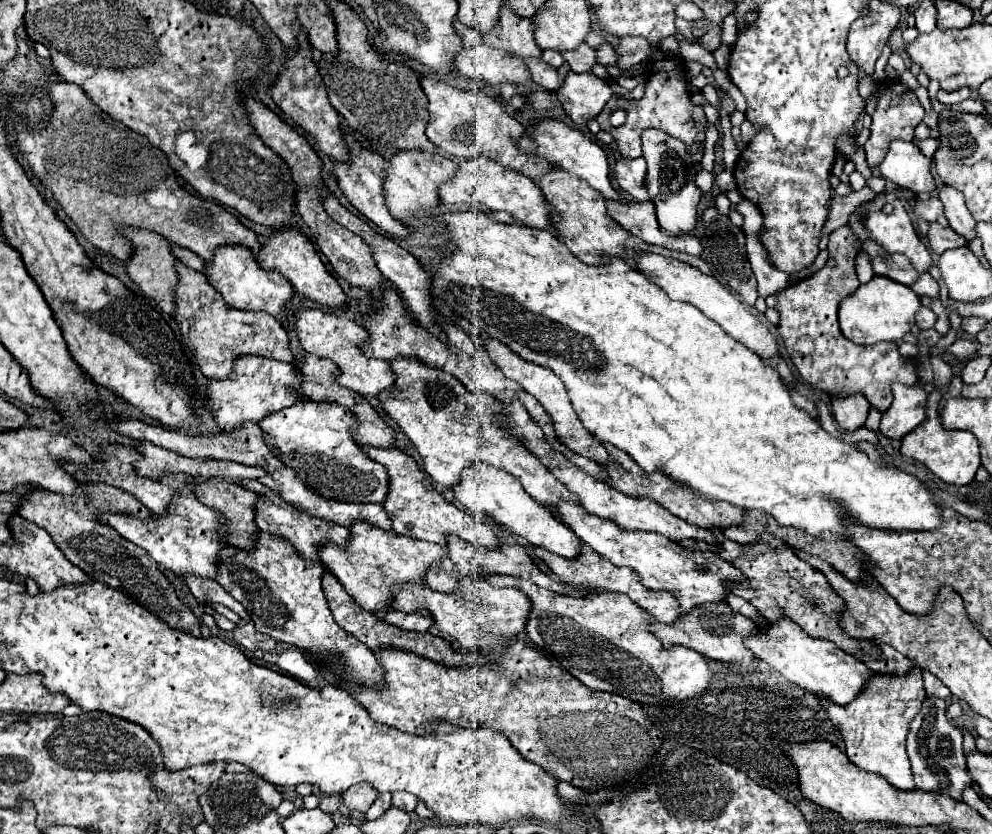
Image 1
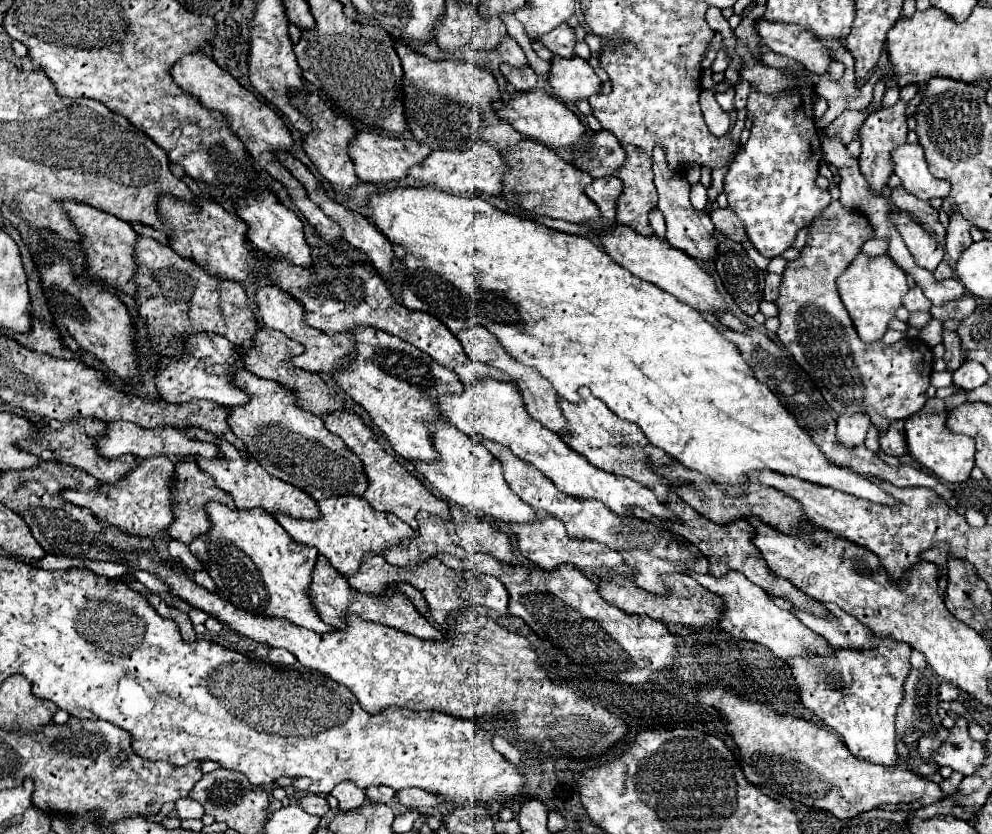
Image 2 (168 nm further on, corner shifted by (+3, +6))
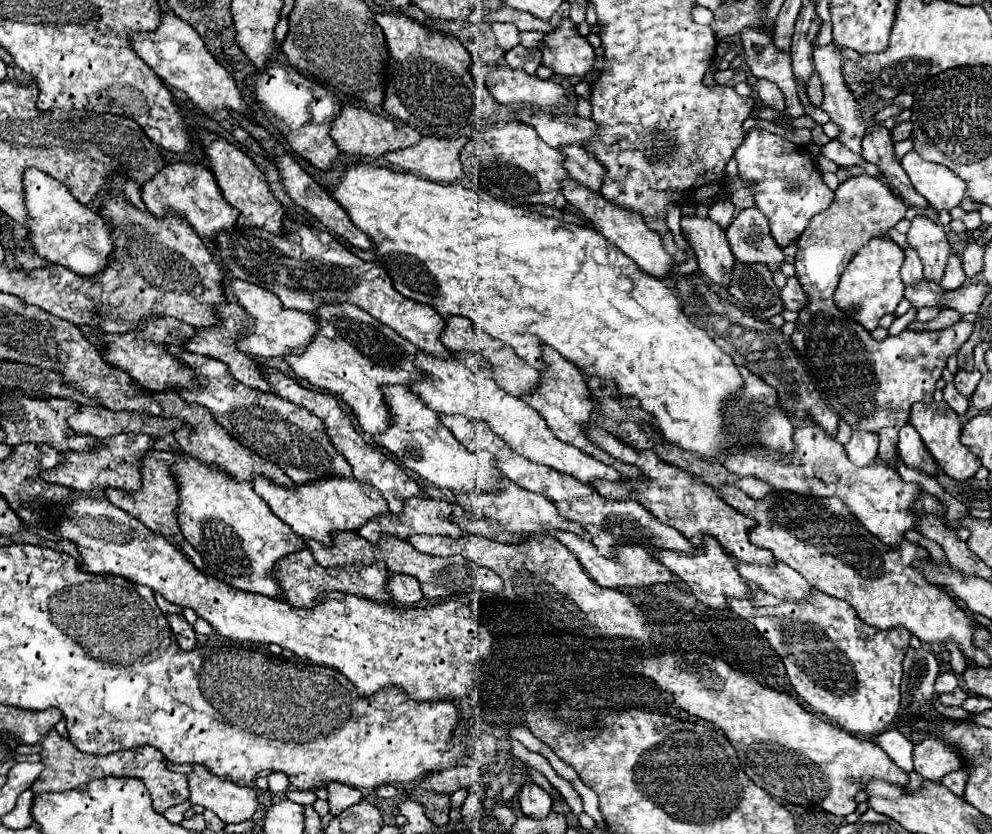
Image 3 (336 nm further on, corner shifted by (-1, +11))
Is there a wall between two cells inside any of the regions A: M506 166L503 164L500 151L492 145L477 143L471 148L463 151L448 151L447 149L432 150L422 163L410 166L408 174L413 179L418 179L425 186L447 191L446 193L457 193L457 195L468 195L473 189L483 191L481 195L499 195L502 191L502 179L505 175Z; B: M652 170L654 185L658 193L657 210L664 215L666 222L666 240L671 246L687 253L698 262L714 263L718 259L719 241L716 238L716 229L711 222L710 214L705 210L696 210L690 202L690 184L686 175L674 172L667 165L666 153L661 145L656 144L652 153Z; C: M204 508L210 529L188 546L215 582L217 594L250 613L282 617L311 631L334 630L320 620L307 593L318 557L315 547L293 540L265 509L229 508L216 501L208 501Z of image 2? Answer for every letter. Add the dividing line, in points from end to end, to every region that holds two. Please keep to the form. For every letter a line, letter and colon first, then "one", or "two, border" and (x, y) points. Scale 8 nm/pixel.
A: one
B: one
C: one

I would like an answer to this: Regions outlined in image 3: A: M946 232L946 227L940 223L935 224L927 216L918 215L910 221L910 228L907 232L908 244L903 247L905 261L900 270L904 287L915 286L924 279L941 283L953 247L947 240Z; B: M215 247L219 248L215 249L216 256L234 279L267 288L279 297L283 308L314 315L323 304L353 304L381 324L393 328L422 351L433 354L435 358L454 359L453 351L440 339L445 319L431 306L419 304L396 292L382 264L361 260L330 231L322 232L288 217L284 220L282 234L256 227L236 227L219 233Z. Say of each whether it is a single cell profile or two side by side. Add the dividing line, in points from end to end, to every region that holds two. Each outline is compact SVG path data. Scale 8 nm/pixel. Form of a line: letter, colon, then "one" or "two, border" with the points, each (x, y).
A: two, border (907, 244), (918, 255), (922, 263), (924, 278)
B: one

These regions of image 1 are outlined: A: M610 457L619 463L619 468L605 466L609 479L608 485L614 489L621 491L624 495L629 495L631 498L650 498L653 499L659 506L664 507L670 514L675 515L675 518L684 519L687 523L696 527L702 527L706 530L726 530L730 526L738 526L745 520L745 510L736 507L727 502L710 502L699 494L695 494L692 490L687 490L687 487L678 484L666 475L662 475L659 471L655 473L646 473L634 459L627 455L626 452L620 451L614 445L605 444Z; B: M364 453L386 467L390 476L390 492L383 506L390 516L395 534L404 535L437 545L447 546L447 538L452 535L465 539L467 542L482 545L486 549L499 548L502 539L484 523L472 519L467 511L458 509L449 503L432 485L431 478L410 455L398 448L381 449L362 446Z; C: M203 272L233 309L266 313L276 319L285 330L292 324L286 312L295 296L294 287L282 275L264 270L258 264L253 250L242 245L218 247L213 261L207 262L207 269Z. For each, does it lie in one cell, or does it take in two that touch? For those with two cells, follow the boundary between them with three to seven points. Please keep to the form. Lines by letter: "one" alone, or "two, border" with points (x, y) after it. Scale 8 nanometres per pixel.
A: one
B: one
C: one

